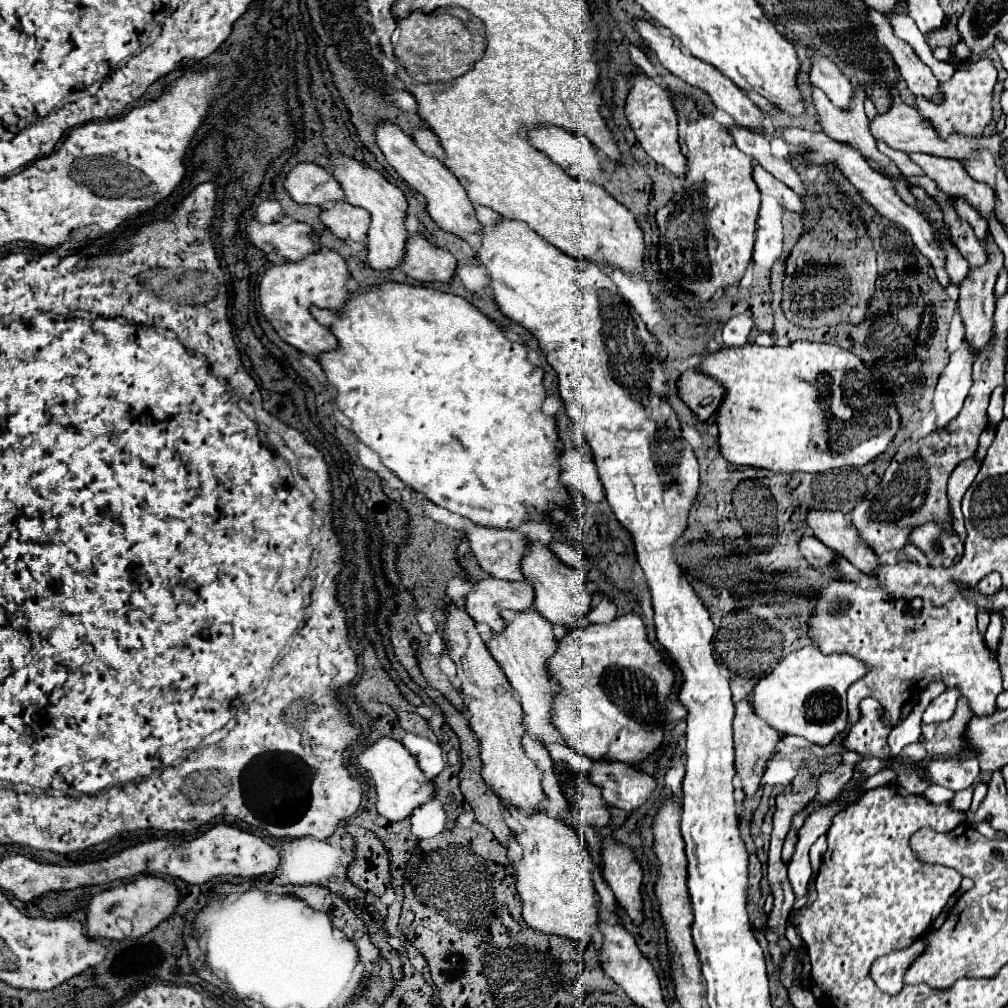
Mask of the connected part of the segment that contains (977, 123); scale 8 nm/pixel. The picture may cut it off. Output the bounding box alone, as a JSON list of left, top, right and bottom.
[916,56,998,138]

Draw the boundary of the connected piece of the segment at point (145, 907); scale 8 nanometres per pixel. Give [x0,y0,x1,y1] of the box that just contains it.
[86,876,178,940]

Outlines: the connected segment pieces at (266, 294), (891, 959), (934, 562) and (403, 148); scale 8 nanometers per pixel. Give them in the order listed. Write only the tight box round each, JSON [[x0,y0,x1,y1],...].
[[258,248,348,360],[870,940,924,996],[910,520,964,568],[374,122,480,236]]

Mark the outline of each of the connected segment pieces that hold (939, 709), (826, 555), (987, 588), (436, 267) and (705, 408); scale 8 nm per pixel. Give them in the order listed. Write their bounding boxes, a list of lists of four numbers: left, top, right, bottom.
[[922,690,958,722],[798,536,836,570],[976,572,1002,594],[398,234,456,282],[676,368,724,422]]

